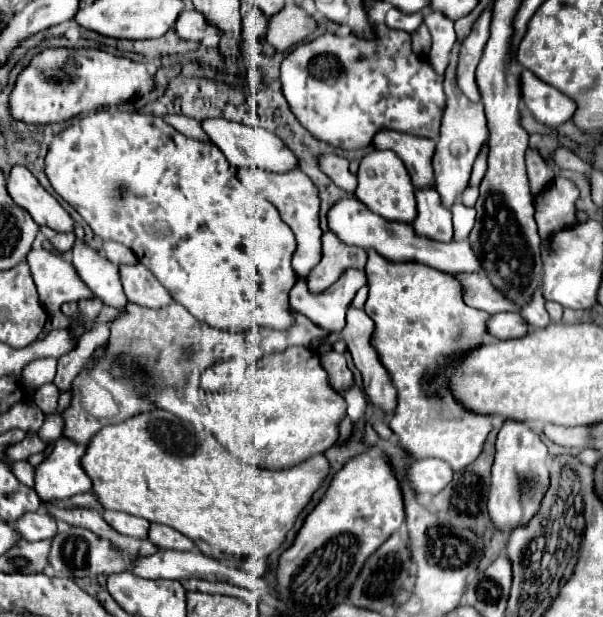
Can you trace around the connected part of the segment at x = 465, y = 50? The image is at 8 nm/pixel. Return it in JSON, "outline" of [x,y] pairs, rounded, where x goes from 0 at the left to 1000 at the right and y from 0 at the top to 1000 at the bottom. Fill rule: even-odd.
{"outline":[[[804,16],[784,39],[781,55],[771,62],[761,94],[761,143],[781,165],[794,165],[794,143],[788,133],[788,110],[798,97],[801,78],[811,62],[811,36],[814,36],[814,16]]]}

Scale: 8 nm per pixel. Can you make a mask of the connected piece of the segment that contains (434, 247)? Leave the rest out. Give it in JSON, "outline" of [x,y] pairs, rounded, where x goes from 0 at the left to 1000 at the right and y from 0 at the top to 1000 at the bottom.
{"outline":[[[589,321],[562,324],[542,347],[542,360],[546,360],[546,373],[556,376],[562,382],[562,389],[569,389],[572,395],[599,399],[605,405],[622,402],[632,415],[642,415],[645,421],[688,421],[688,425],[715,428],[715,434],[728,434],[731,441],[741,441],[741,444],[781,444],[781,441],[801,438],[798,421],[791,418],[791,412],[784,408],[778,392],[735,395],[735,392],[721,392],[721,389],[692,382],[688,373],[682,370],[682,363],[638,357],[638,353],[619,347],[602,327],[595,327]]]}

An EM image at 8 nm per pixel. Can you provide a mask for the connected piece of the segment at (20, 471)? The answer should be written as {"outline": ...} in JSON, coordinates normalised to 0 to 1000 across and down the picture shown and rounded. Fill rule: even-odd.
{"outline":[[[32,749],[32,752],[22,752],[18,759],[25,762],[28,775],[32,775],[41,788],[48,788],[48,791],[58,788],[58,755],[51,755],[48,749]]]}

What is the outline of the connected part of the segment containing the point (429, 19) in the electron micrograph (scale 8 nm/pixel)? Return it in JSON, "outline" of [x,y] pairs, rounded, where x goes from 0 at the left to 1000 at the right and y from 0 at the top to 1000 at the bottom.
{"outline":[[[708,16],[708,19],[705,19],[705,42],[711,45],[716,58],[711,100],[718,104],[718,110],[721,110],[728,120],[738,120],[738,110],[741,110],[741,104],[745,104],[748,78],[751,78],[751,71],[755,71],[755,65],[758,65],[751,36],[748,36],[745,29],[738,29],[735,23],[721,19],[721,16]]]}

